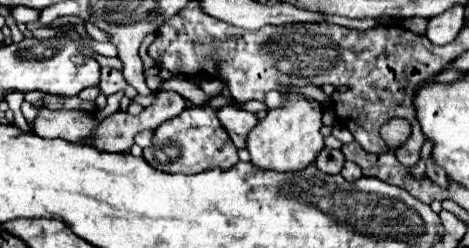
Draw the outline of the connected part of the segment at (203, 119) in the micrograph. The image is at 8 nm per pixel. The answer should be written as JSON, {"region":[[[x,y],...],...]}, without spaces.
{"region":[[[188,106],[180,116],[166,120],[154,132],[154,144],[144,150],[144,160],[152,164],[156,170],[186,170],[184,164],[190,162],[190,174],[208,170],[208,168],[222,168],[228,170],[238,162],[238,150],[230,142],[226,130],[216,118],[216,110],[208,106]]]}

